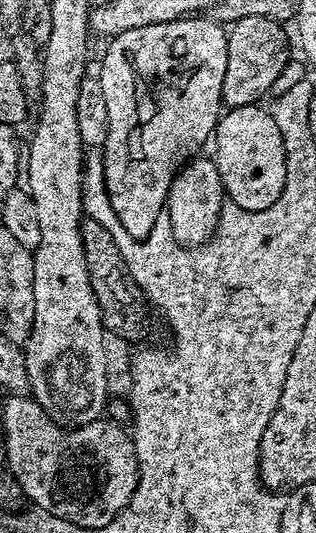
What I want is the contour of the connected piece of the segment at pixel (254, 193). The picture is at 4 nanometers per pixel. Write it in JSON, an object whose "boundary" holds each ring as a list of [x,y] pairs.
{"boundary":[[[257,104],[227,109],[218,119],[218,128],[212,138],[213,145],[218,145],[216,161],[222,177],[225,197],[245,210],[263,210],[276,204],[286,183],[286,153],[280,136],[280,128],[276,128],[273,113],[269,109],[261,110],[261,108],[262,106]]]}

